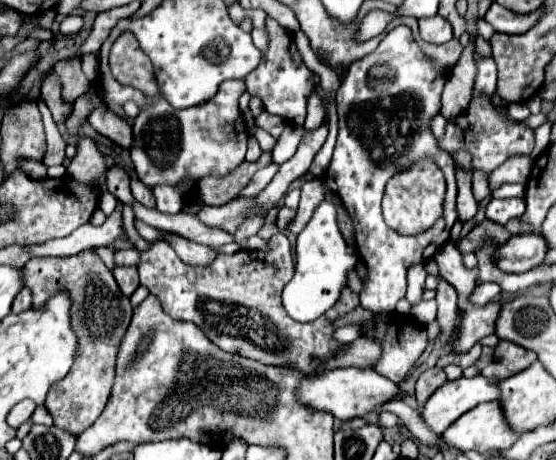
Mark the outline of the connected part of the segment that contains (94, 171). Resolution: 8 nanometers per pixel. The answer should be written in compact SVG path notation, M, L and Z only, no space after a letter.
M90 137L78 139L76 155L70 159L70 165L68 165L68 175L82 183L96 179L100 185L100 191L102 193L106 191L106 167L104 167L100 151L96 149Z

